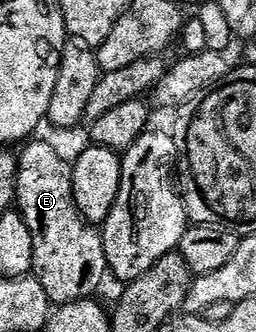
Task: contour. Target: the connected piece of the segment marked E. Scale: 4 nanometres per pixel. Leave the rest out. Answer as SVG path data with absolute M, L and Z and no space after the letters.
M32 143L19 152L16 201L21 217L30 225L36 250L36 280L53 305L93 298L109 274L104 236L80 215L72 192L72 168L48 143Z

